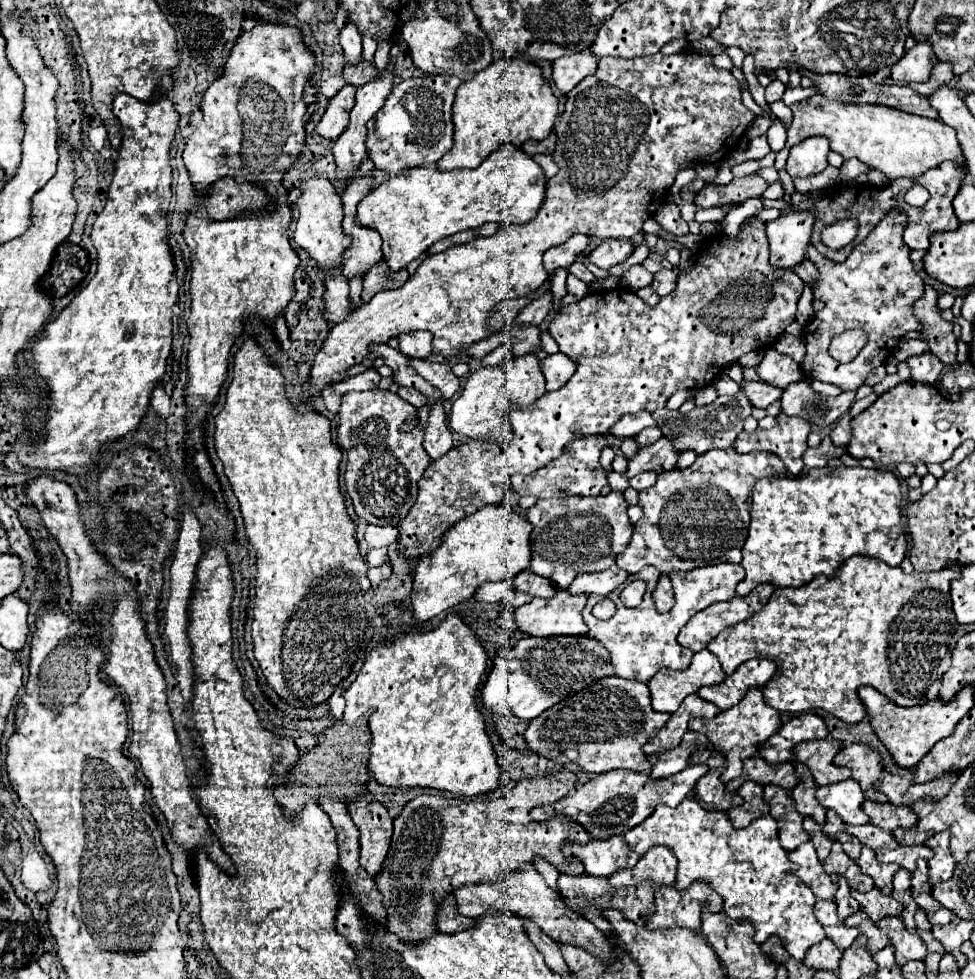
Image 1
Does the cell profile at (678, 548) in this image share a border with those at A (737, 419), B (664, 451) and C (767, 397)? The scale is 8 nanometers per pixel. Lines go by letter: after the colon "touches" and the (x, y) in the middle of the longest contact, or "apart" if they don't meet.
A: touches (714, 448)
B: touches (665, 471)
C: apart

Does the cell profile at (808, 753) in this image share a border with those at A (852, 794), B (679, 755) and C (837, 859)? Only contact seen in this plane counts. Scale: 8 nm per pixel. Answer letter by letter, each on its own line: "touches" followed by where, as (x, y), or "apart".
A: touches (833, 783)
B: apart
C: apart

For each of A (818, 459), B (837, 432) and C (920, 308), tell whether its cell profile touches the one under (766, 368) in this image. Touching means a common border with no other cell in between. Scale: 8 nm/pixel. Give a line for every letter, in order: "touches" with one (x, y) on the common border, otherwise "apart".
A: apart
B: apart
C: apart

